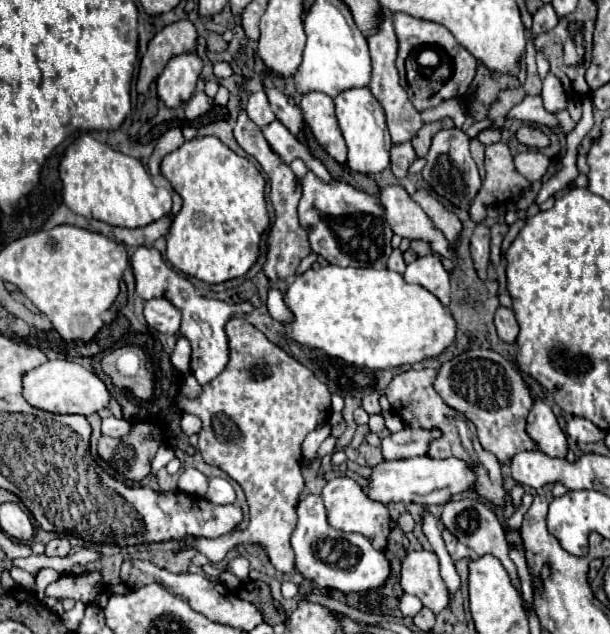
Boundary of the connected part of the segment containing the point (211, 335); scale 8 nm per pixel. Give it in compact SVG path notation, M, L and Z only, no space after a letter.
M139 246L131 256L131 266L137 282L137 294L143 300L151 298L167 298L181 312L181 334L191 344L191 374L199 384L211 382L215 376L223 372L229 362L229 344L225 334L225 324L233 314L233 308L221 300L203 298L195 292L193 284L173 268L169 268L161 256L161 252L153 246Z

